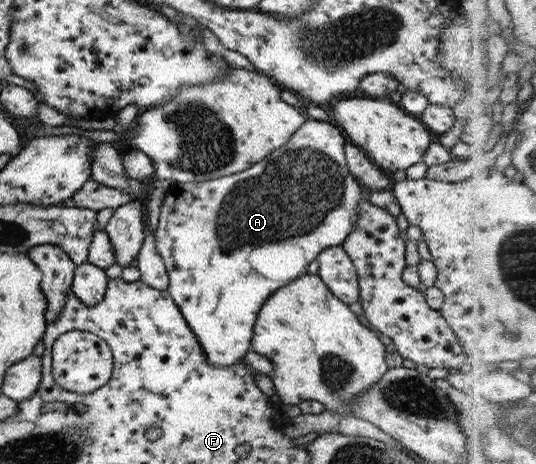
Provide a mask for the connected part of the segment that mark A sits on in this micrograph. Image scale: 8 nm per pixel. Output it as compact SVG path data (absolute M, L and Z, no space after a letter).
M304 121L300 127L290 135L289 141L282 147L278 147L272 153L268 153L264 159L243 169L242 171L223 175L217 179L202 182L172 183L166 190L164 199L158 208L158 224L154 231L155 250L163 262L167 277L169 278L168 292L174 305L178 306L184 321L190 331L194 333L206 361L213 366L221 368L225 365L234 364L236 360L244 357L249 349L255 317L263 301L279 287L289 284L297 277L306 274L309 263L324 249L339 246L349 231L354 227L355 211L358 202L362 201L360 185L356 183L350 170L346 167L343 157L344 137L340 131L322 123L322 121Z

